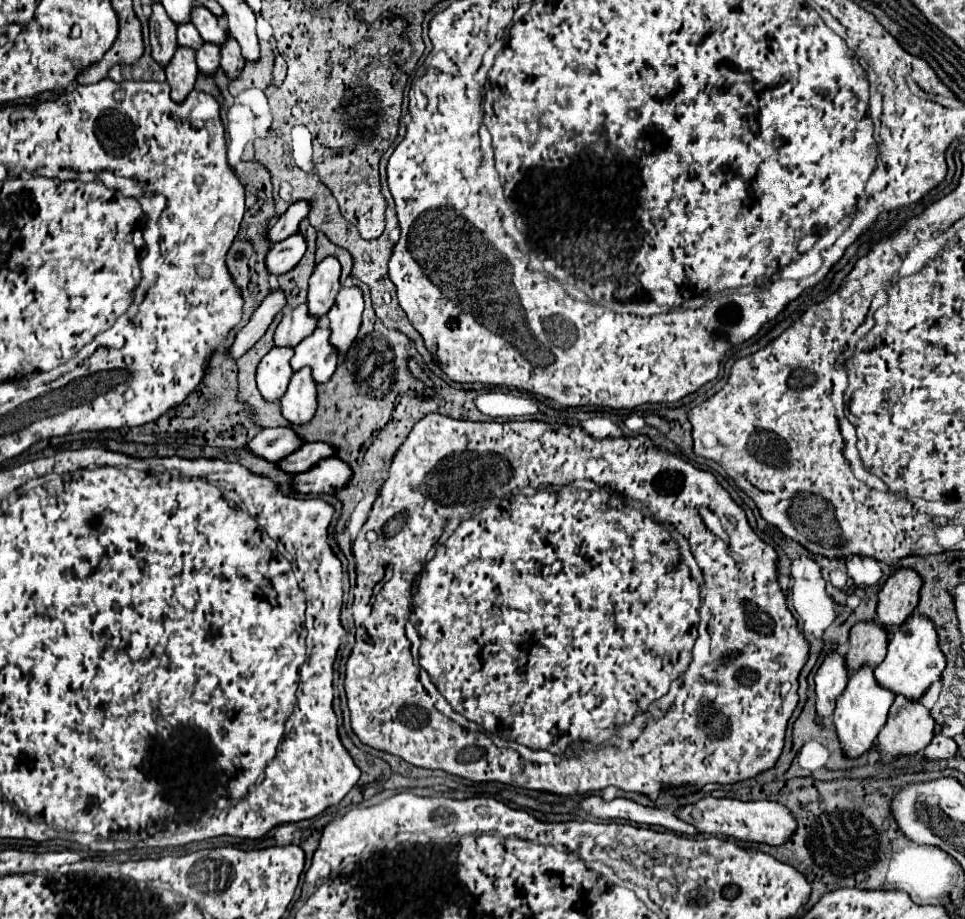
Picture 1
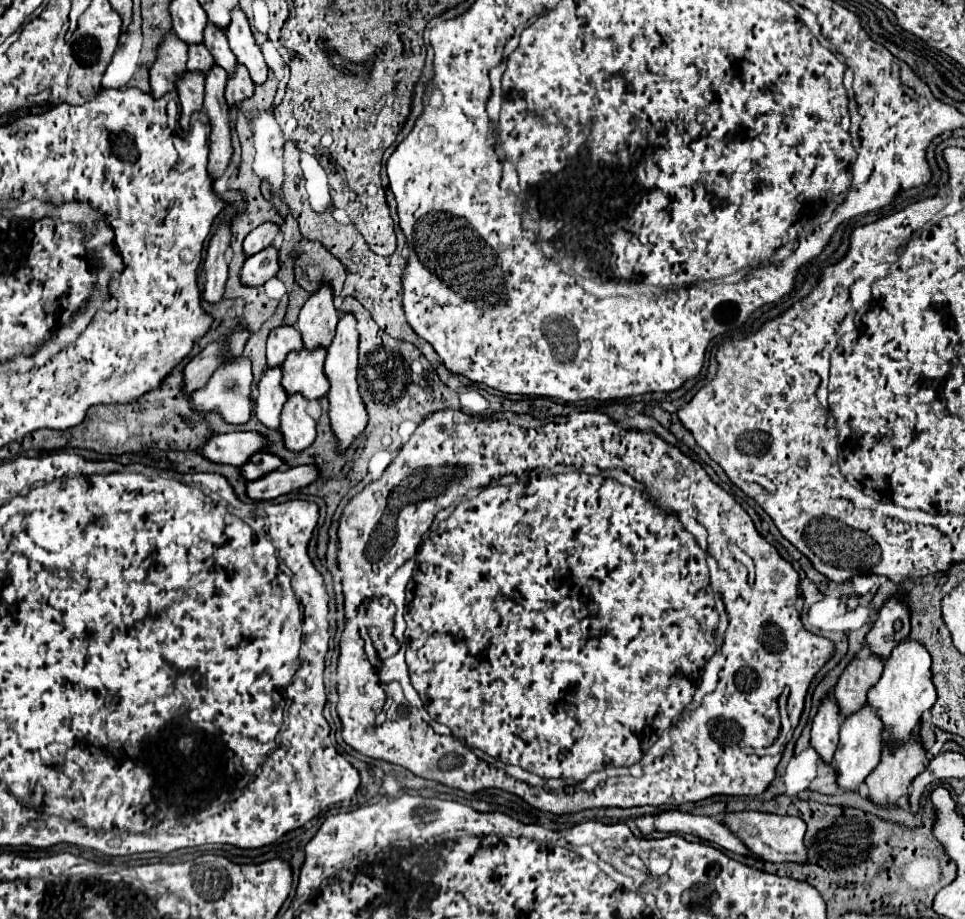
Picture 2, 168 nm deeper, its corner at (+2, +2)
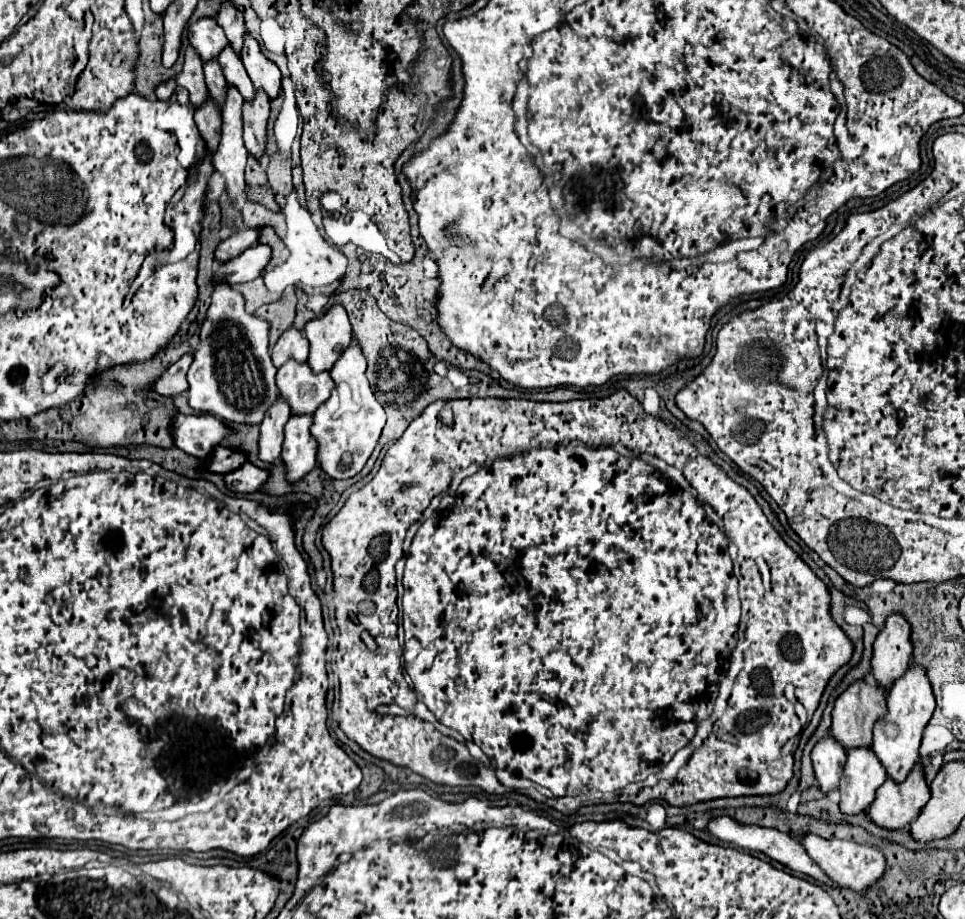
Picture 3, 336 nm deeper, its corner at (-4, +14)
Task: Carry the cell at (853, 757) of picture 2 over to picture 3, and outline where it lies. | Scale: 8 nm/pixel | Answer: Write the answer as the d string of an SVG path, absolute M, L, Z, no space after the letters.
M869 746L849 748L847 762L841 776L841 810L845 814L859 814L869 808L877 786L885 782L887 772L881 760Z

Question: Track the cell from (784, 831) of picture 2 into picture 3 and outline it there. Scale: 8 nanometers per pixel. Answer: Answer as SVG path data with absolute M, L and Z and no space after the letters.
M803 834L797 840L805 848L805 852L813 858L813 862L825 874L829 874L829 878L833 878L841 886L849 886L857 892L867 890L877 878L881 878L881 870L885 870L883 854L877 852L875 848L871 848L871 846L861 846L861 844L855 844L855 842L847 842L847 840L825 840L817 834Z

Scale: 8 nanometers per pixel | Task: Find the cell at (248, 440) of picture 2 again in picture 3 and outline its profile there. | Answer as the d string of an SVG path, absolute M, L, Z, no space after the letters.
M177 414L177 416L179 418L173 418L175 446L197 458L209 458L213 454L213 448L233 434L233 430L227 424L209 414L203 416Z

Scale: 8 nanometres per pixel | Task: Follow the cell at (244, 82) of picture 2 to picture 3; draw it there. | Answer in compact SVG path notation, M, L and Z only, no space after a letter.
M257 88L251 102L243 102L243 138L247 150L259 160L265 150L265 128L269 118L269 98Z

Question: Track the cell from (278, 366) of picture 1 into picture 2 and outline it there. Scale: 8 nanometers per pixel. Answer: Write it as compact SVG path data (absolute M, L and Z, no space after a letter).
M281 366L267 368L261 382L257 384L259 394L255 400L255 416L269 430L279 428L279 414L283 404L287 402L287 394L281 386L281 376L283 376Z

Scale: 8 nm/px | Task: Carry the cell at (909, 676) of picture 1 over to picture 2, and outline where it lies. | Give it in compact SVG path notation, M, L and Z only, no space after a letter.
M913 640L901 642L893 654L885 660L885 668L881 680L869 690L867 704L875 710L879 720L883 722L883 744L907 744L913 730L917 728L923 712L927 712L935 704L935 688L931 682L931 656L929 652Z

